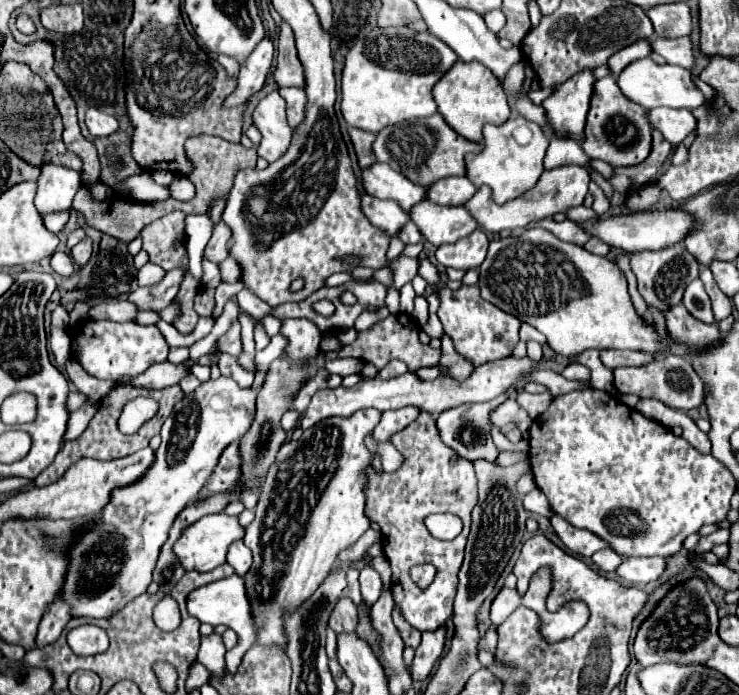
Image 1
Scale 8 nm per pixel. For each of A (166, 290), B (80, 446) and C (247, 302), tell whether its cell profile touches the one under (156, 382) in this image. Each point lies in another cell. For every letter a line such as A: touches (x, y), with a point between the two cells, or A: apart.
A: apart
B: touches (153, 389)
C: apart

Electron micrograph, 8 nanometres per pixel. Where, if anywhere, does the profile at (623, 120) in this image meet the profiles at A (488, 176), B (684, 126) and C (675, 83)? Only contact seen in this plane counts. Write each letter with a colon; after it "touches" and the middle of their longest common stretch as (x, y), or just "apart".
A: apart
B: touches (648, 120)
C: touches (626, 96)

